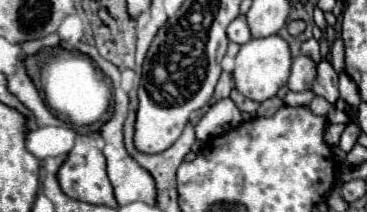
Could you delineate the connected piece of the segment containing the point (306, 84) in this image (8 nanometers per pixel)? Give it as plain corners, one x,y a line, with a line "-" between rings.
297,57
291,65
291,75
287,87
291,91
309,91
315,79
315,61
309,57

